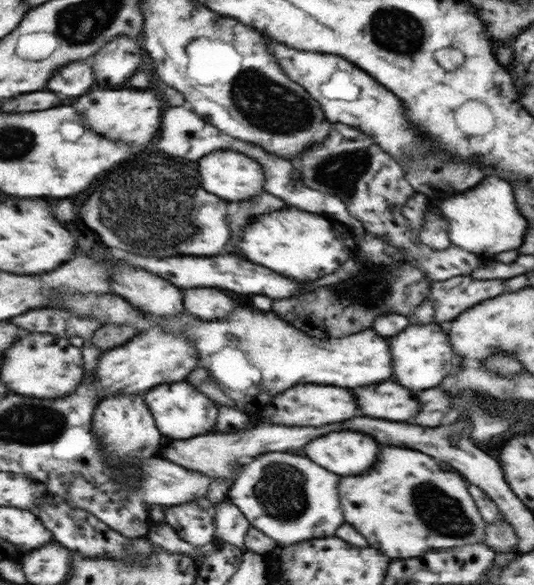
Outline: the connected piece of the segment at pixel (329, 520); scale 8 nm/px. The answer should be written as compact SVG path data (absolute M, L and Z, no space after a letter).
M263 453L244 464L240 469L234 484L229 488L227 499L245 514L252 527L273 539L276 545L291 545L293 543L333 536L333 531L343 523L341 509L337 501L337 485L339 477L315 465L307 457L287 455L287 453Z

